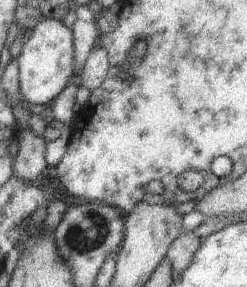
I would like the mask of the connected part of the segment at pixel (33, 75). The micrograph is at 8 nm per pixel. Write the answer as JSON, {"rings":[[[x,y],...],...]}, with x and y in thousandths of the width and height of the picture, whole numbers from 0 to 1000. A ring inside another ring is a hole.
{"rings":[[[190,66],[138,101],[117,143],[73,192],[73,282],[93,341],[134,366],[182,366],[219,352],[296,279],[296,115],[247,73]]]}

